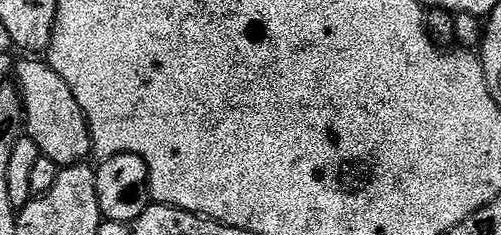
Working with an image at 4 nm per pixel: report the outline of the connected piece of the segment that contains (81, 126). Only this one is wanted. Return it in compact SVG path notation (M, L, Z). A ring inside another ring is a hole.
M21 58L17 64L16 83L25 102L24 131L33 139L35 146L51 162L62 166L88 161L93 152L93 139L89 133L89 123L71 94L71 86L55 74L55 70L41 58Z

